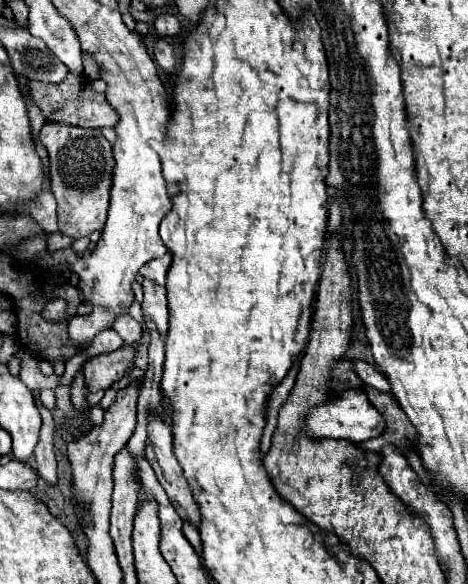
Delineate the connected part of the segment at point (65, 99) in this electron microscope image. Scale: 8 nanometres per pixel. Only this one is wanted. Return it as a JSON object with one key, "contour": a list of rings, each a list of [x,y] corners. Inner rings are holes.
{"contour":[[[69,71],[67,79],[63,79],[63,83],[59,85],[27,81],[27,99],[35,103],[45,115],[45,121],[51,121],[51,123],[67,123],[67,125],[99,129],[99,127],[113,127],[119,121],[119,113],[107,103],[105,93],[93,91],[87,77],[75,75],[73,71]]]}

